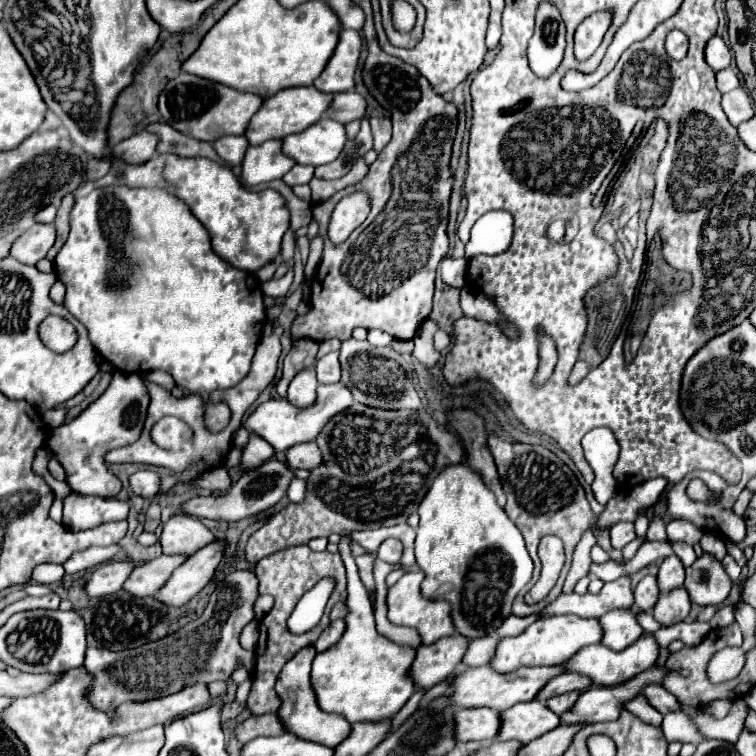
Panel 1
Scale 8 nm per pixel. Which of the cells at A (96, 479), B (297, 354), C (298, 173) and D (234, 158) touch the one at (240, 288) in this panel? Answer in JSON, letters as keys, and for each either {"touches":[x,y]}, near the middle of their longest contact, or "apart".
{"A":{"touches":[129,372]},"B":"apart","C":"apart","D":"apart"}

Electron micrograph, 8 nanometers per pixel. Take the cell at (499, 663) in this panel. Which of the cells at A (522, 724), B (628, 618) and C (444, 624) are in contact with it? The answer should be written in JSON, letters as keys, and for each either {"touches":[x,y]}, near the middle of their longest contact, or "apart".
{"A":"apart","B":{"touches":[602,628]},"C":"apart"}

